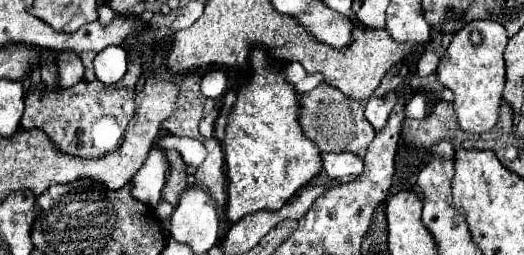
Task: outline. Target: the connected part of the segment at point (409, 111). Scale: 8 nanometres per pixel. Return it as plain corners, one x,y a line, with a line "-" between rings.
415,94
407,106
405,106
405,118
415,118
415,120
421,120
425,118
427,114
427,104
425,104
425,98
421,94

